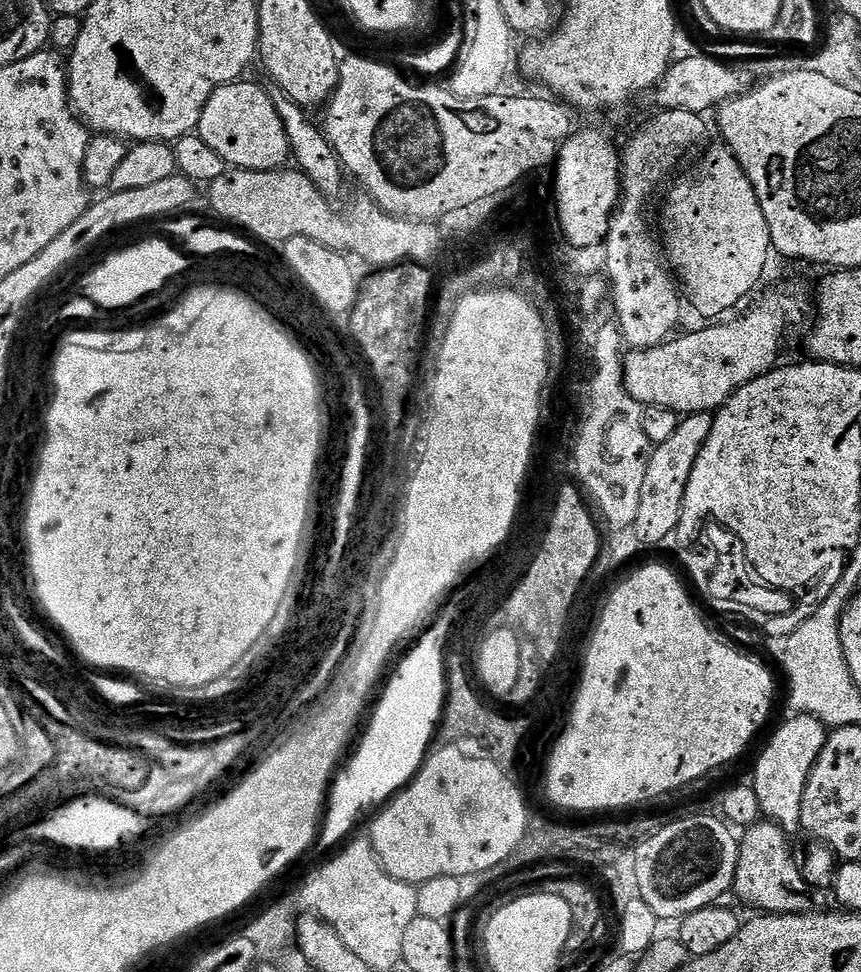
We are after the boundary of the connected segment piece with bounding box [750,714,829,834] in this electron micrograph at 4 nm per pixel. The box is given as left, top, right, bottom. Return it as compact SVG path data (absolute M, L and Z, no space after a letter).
M792 714L789 717L789 720L769 738L768 745L761 750L750 783L758 794L758 806L763 819L777 824L783 832L795 834L801 831L802 794L806 794L810 770L814 770L814 762L818 762L818 754L822 754L826 746L829 729L813 716Z

